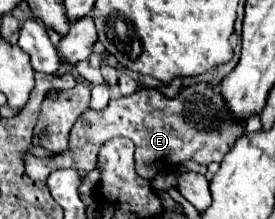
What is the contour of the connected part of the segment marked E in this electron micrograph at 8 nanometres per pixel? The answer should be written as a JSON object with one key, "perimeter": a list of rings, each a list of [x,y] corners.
{"perimeter":[[[196,84],[190,88],[180,90],[180,94],[174,100],[164,98],[156,88],[142,88],[130,96],[120,96],[110,100],[110,104],[96,112],[86,110],[80,120],[74,124],[70,138],[68,138],[68,150],[58,152],[50,158],[36,158],[30,152],[24,156],[26,174],[34,180],[46,180],[50,172],[58,168],[74,168],[74,170],[94,170],[96,168],[96,156],[98,148],[116,136],[126,136],[136,146],[136,168],[140,170],[140,176],[146,180],[152,180],[160,170],[176,168],[180,162],[194,160],[202,166],[208,166],[210,162],[220,162],[228,148],[244,134],[244,124],[232,120],[228,114],[228,108],[216,88],[210,88],[206,84]]]}

